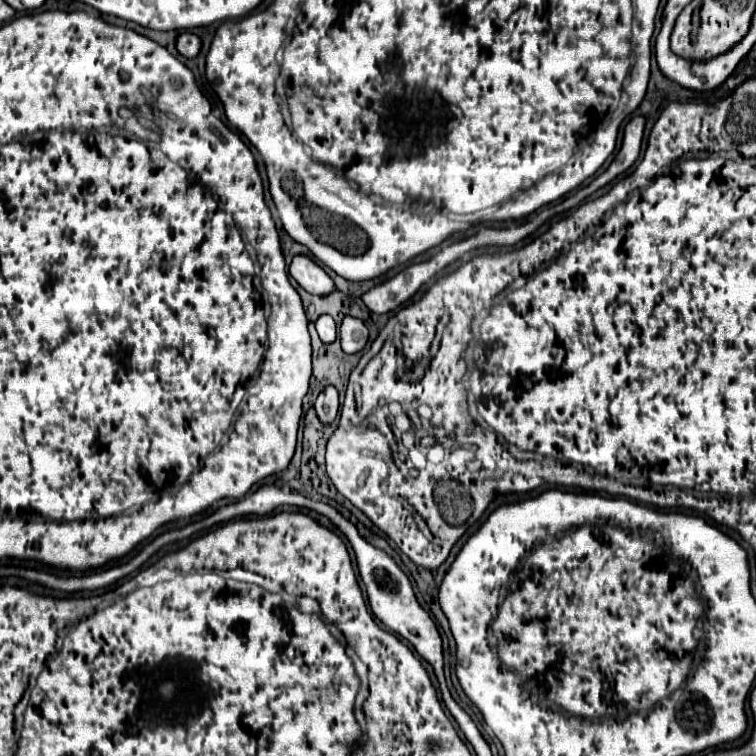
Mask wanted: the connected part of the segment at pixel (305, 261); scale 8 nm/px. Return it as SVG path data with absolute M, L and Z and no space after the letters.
M305 254L293 256L289 272L299 282L299 286L305 288L311 294L325 296L325 294L329 294L329 292L335 290L335 284L329 278L329 274L313 258L309 258Z

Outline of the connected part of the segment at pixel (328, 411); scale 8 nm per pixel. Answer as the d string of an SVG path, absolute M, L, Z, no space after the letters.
M327 386L315 400L315 410L321 418L321 422L333 422L339 410L339 394L335 386Z

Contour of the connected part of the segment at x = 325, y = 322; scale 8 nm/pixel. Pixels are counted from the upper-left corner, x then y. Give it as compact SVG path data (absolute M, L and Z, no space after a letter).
M321 314L315 322L317 326L317 332L319 332L319 338L323 342L333 342L337 338L337 326L335 326L335 320L329 316L329 314Z

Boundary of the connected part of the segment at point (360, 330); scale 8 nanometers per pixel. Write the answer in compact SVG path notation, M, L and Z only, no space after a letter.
M345 316L339 328L339 338L341 338L341 346L347 354L353 352L361 352L363 346L367 344L367 326L353 316Z

